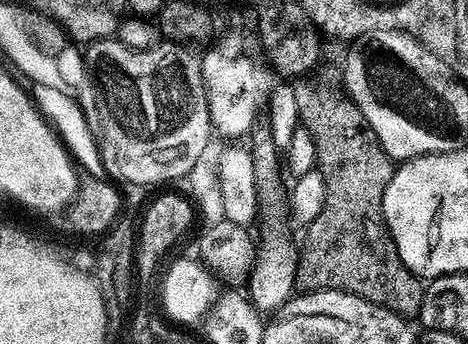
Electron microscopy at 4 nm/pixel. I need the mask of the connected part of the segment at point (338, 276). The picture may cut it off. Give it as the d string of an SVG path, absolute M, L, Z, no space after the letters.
M300 81L295 84L296 96L298 97L298 113L300 114L300 123L310 133L310 137L314 139L314 149L316 150L316 167L322 173L322 177L326 183L326 201L322 205L322 213L318 213L318 217L314 217L314 221L309 223L304 235L304 247L299 248L299 259L297 261L296 282L304 291L314 291L318 289L340 289L345 290L348 294L356 294L358 297L365 298L366 301L372 302L374 305L385 307L392 310L398 315L405 317L419 316L422 309L422 297L424 296L425 284L420 276L413 273L408 266L402 261L402 257L398 253L398 249L394 245L392 235L388 232L388 226L384 224L384 194L386 193L386 185L392 180L394 170L394 160L382 149L382 145L378 141L378 137L374 133L374 129L370 129L370 125L366 121L366 117L362 117L362 113L358 109L358 105L351 102L347 91L336 87L332 83L304 83L308 81Z

